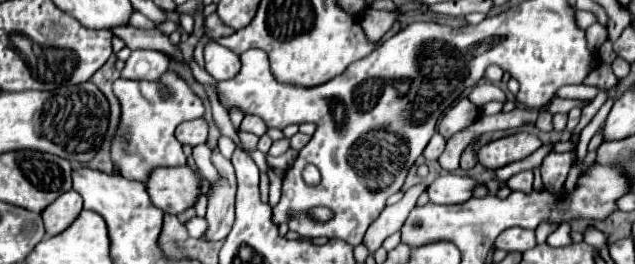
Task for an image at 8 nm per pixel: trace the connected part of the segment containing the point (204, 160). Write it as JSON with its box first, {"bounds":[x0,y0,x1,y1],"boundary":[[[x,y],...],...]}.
{"bounds":[192,144,216,180],"boundary":[[[200,144],[200,146],[192,149],[192,157],[196,162],[196,168],[206,180],[214,180],[216,178],[216,170],[212,168],[212,162],[210,162],[210,152],[212,150],[206,144]]]}

